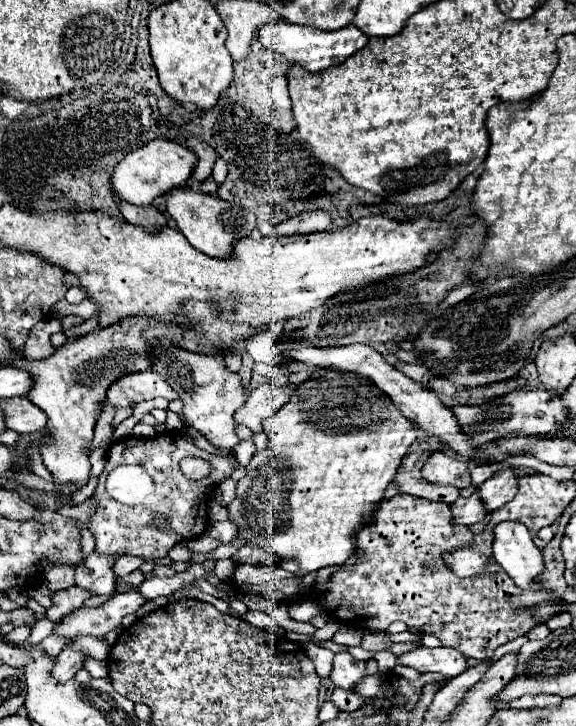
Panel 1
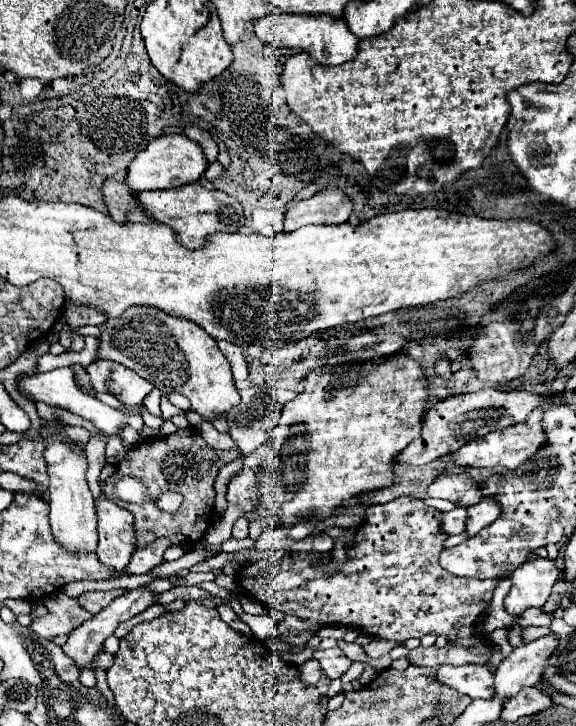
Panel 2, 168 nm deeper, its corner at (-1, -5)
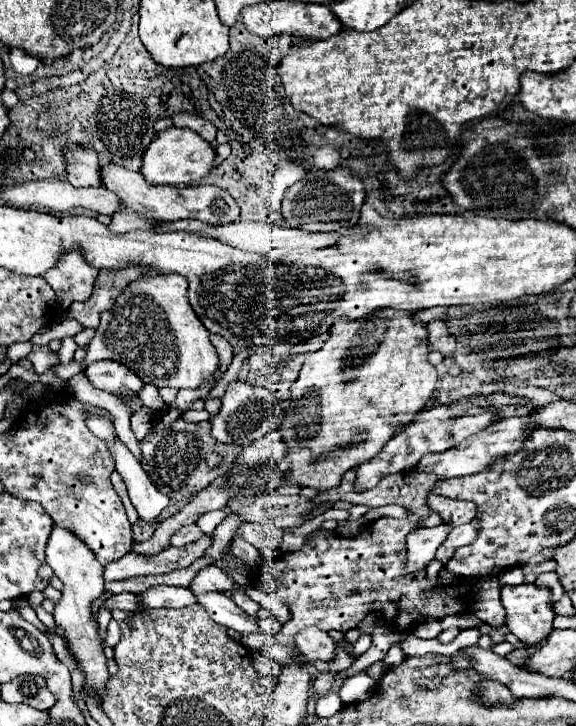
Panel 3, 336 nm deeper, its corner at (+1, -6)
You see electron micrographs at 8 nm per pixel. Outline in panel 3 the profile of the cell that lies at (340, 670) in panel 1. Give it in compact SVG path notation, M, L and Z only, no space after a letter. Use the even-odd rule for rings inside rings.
M306 628L296 634L296 648L308 658L308 660L324 660L330 662L336 650L336 642L328 636L328 632L322 632L318 628Z

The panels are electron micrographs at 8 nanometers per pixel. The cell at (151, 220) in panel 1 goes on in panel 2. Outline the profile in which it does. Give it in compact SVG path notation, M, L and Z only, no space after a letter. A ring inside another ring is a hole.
M108 177L104 179L104 185L102 185L102 199L108 207L108 213L110 217L116 221L116 223L126 223L126 213L134 207L138 207L138 201L136 197L132 195L132 191L128 189L128 185L124 181L118 181L114 177Z

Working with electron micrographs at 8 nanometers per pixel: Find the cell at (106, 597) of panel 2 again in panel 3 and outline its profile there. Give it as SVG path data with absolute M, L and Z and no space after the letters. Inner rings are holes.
M114 594L110 596L106 602L104 602L104 608L108 610L114 610L114 608L120 608L120 610L132 610L132 612L138 612L138 604L136 604L136 594Z

